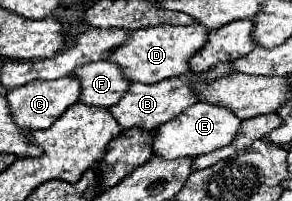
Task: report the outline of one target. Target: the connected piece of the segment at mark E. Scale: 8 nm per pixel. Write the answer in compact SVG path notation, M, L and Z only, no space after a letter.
M198 102L156 130L156 134L152 138L152 154L156 158L176 160L176 158L200 156L200 154L214 152L218 148L228 146L234 140L236 132L240 130L240 124L242 124L242 120L236 118L230 110L226 110L222 106Z

